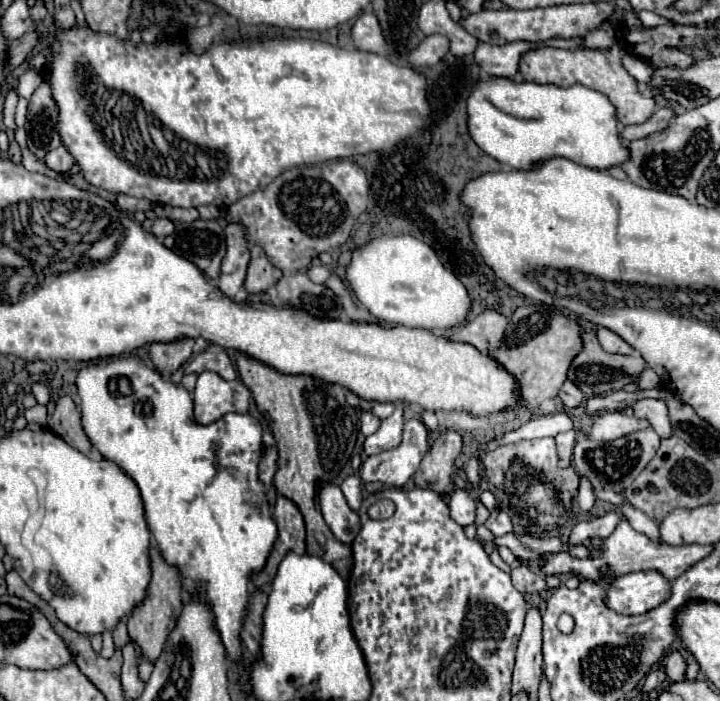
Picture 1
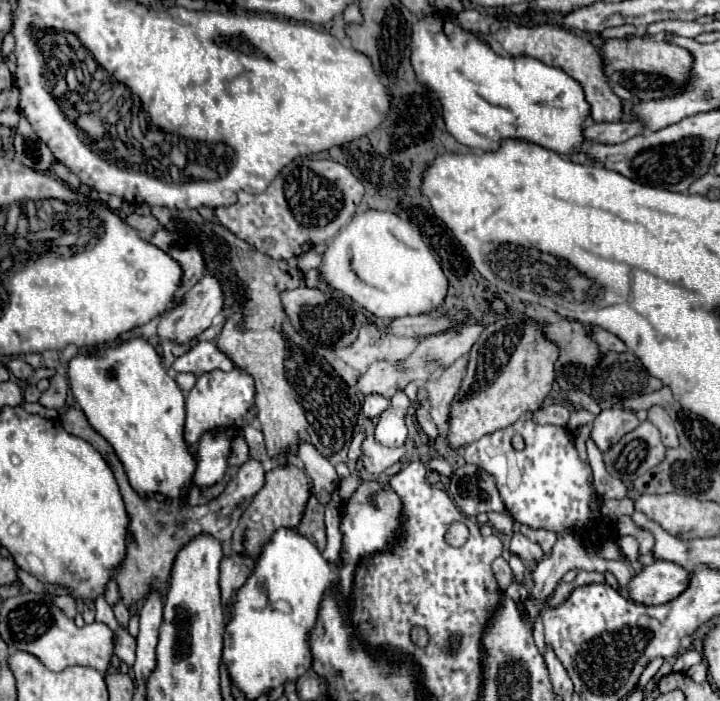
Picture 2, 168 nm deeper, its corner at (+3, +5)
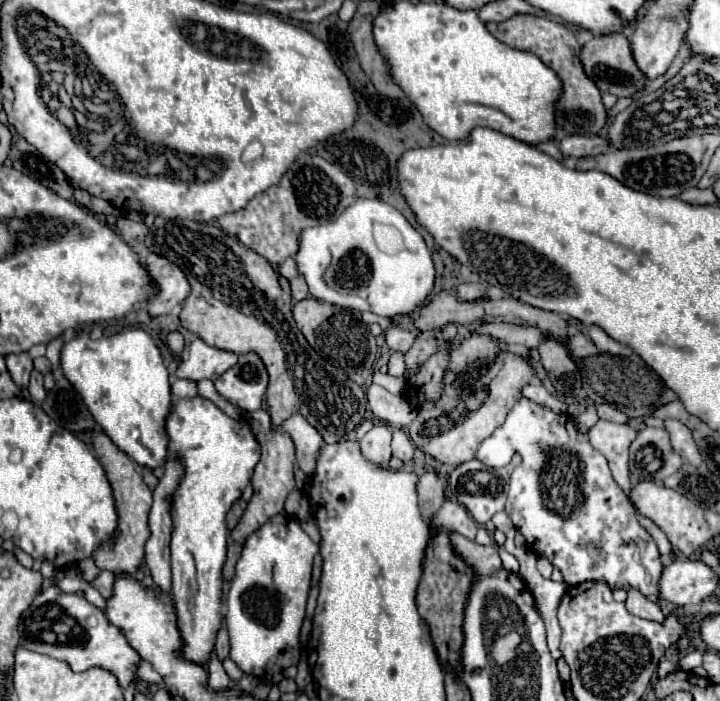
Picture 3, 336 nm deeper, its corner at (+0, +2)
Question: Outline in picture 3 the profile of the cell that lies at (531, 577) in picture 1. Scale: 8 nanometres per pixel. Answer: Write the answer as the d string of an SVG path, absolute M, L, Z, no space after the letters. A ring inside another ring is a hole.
M451 534L451 544L455 548L455 552L473 566L473 570L481 576L491 576L495 572L501 570L501 558L495 550L495 546L479 546L467 538L463 538L461 534Z

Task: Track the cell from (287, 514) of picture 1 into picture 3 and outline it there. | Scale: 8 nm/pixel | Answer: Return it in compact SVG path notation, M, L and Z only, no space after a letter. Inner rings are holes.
M265 410L251 412L251 414L247 414L247 418L249 418L251 432L255 434L257 442L261 444L261 454L263 456L261 456L261 462L257 464L253 480L251 480L251 484L253 484L253 496L251 496L251 500L247 504L247 510L245 510L243 518L239 520L239 524L231 532L231 538L237 544L245 544L245 540L247 540L249 534L253 534L255 530L259 530L259 526L263 526L269 518L281 514L283 508L285 508L287 496L295 490L295 480L293 480L295 448L293 448L291 438L287 434L281 434L281 432L273 430L269 414Z

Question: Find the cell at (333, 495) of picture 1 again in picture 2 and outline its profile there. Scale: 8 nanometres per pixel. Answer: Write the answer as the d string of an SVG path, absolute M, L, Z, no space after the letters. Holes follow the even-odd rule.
M304 441L298 443L298 457L304 465L306 475L312 481L314 495L318 497L318 501L320 503L330 501L330 495L334 487L338 485L338 475L336 475L334 465L324 455L320 455L320 451L312 447L312 443L304 443Z

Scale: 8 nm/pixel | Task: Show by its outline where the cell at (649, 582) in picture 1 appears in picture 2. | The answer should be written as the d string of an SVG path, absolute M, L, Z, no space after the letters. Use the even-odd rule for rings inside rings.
M658 559L632 577L628 591L636 603L660 605L676 599L688 587L690 571L678 563Z

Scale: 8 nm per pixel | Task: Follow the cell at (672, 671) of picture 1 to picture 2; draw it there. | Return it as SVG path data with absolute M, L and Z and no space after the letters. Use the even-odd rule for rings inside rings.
M688 649L688 651L684 651L682 655L676 657L672 671L684 673L684 671L688 671L692 665L696 665L696 663L702 663L702 653L696 651L696 649Z

